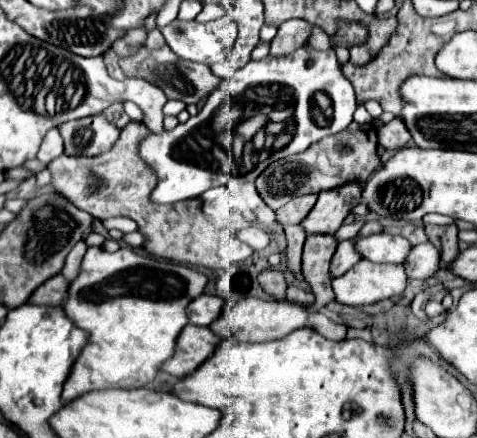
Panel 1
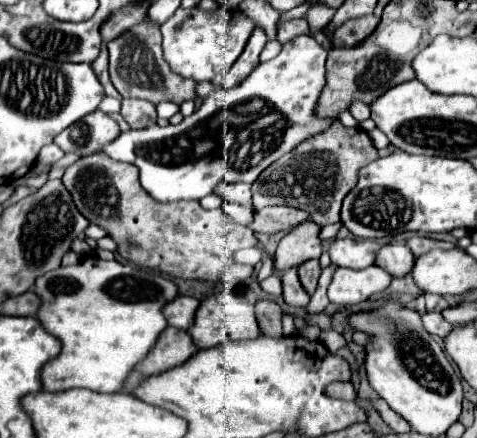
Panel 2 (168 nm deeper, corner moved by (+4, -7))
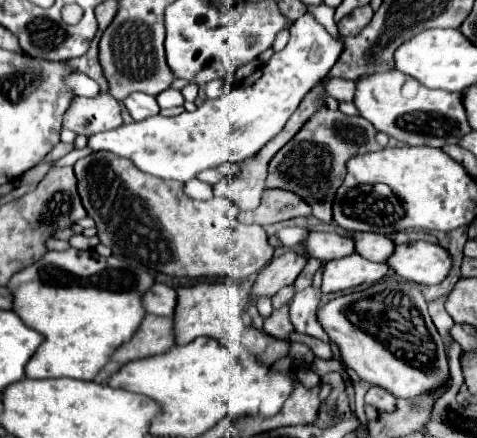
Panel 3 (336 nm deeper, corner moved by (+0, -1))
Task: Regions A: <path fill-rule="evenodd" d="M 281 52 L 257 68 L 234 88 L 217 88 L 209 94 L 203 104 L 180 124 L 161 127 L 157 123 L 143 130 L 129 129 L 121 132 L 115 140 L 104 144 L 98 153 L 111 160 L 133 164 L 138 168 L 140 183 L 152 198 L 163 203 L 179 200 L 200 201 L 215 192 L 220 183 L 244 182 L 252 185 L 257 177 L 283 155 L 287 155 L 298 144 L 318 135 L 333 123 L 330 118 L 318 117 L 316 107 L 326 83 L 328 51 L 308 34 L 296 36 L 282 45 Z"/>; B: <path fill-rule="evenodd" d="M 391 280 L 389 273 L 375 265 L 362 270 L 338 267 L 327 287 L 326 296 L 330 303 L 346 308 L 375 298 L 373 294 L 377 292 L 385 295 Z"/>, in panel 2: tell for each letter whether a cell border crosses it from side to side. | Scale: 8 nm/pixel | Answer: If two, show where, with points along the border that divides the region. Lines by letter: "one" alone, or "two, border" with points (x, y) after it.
A: one
B: one

